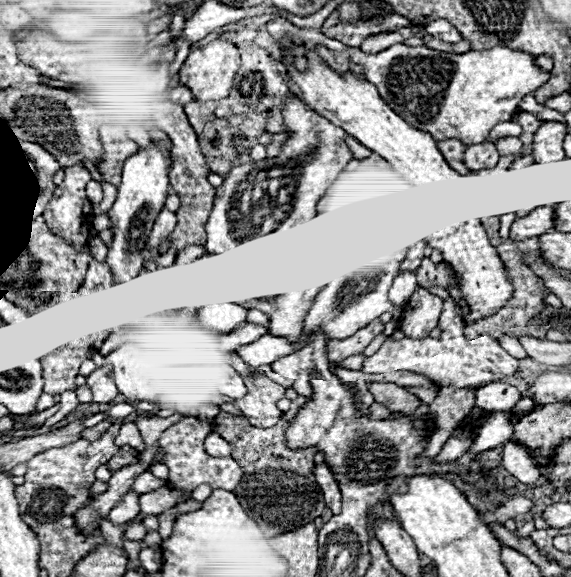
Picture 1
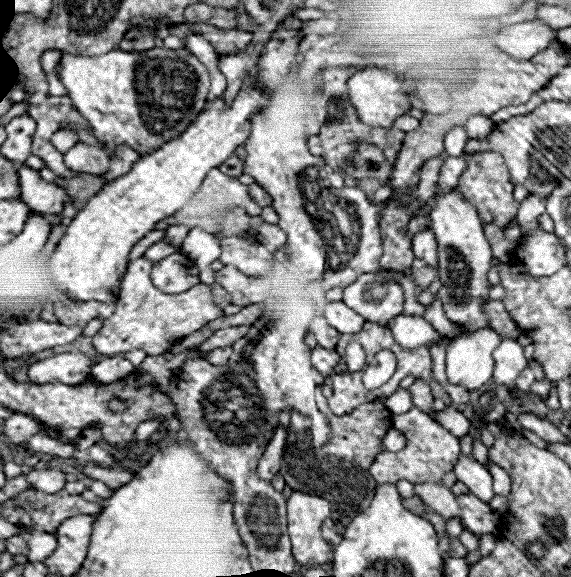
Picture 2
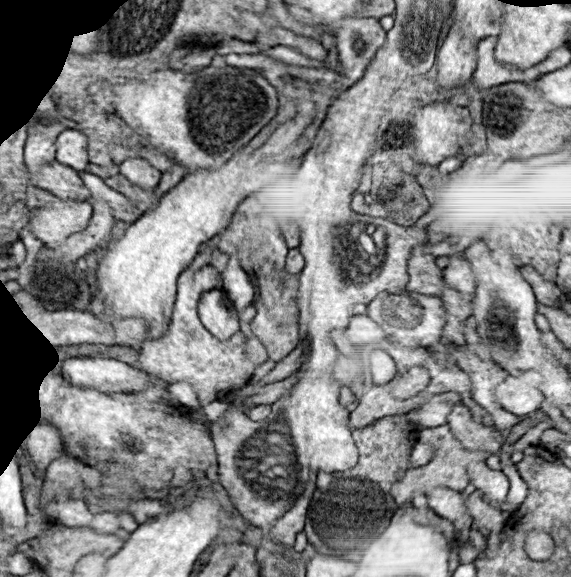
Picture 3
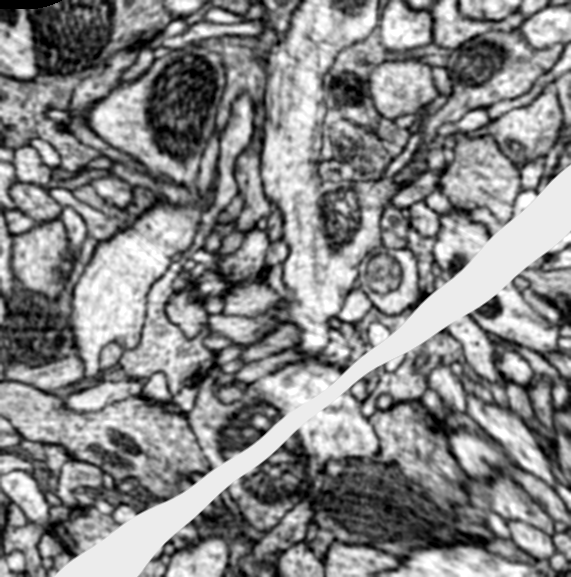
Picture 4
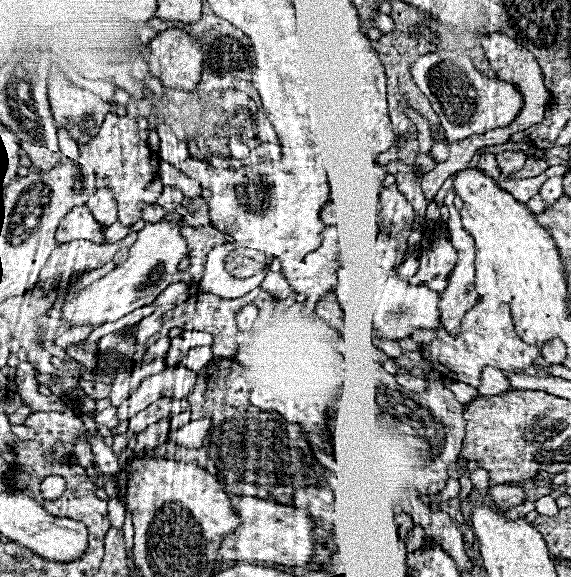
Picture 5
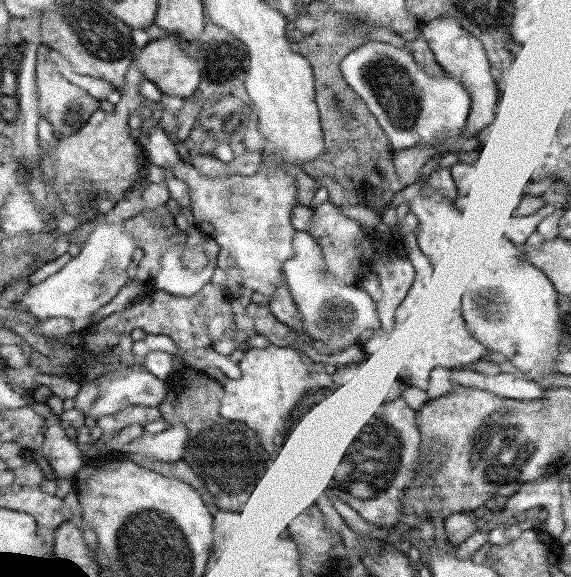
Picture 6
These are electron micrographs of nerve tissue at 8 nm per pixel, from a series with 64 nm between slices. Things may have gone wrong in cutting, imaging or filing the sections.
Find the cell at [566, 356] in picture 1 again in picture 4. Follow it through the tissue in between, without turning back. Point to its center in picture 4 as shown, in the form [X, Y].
[62, 373]

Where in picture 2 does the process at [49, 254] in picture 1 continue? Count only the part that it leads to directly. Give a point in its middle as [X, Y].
[565, 313]

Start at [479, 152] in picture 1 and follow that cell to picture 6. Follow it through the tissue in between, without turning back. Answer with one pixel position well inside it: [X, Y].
[467, 178]

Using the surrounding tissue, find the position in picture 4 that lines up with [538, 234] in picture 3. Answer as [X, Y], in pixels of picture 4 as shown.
[496, 177]

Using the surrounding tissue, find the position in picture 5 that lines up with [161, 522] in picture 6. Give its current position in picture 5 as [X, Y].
[178, 512]

